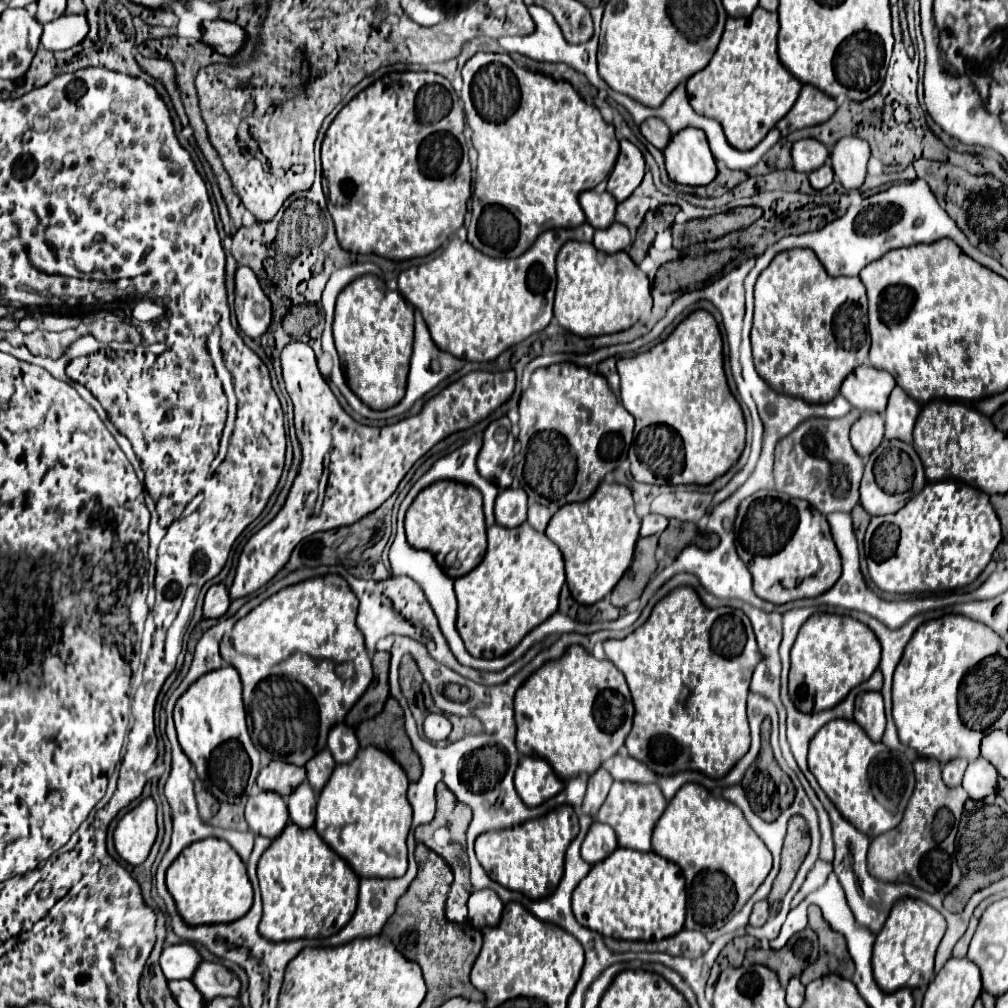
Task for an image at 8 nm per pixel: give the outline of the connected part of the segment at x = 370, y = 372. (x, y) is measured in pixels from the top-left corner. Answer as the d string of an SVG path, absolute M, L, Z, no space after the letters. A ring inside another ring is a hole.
M364 274L350 282L336 300L334 312L334 342L340 354L340 364L344 378L352 392L370 408L386 410L398 404L404 398L408 364L412 354L412 340L414 340L414 312L412 306L394 290L390 290L382 278L374 274Z

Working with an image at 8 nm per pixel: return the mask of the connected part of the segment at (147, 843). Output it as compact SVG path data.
M144 798L136 808L126 812L114 830L114 846L120 858L138 866L142 864L156 840L156 802Z

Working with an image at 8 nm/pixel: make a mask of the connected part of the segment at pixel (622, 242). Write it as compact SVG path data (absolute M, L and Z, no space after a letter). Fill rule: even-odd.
M618 222L610 224L610 228L594 232L594 246L602 252L608 252L608 254L626 250L630 246L630 242L632 242L630 230Z

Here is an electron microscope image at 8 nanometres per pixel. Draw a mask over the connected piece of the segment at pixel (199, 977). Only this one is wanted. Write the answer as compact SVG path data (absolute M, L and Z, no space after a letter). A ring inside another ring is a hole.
M202 962L192 982L206 1000L210 1000L210 996L240 998L240 988L242 988L240 978L218 962Z

